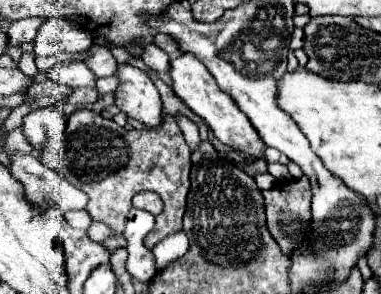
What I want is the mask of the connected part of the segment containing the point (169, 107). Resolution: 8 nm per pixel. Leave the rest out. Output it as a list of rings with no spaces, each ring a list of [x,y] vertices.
[[[150,71],[147,72],[148,76],[151,78],[155,86],[158,88],[161,100],[163,104],[163,113],[165,115],[176,115],[178,113],[188,116],[190,120],[198,124],[202,119],[196,116],[183,102],[174,94],[171,87],[164,84],[162,80],[157,76],[156,73]]]

